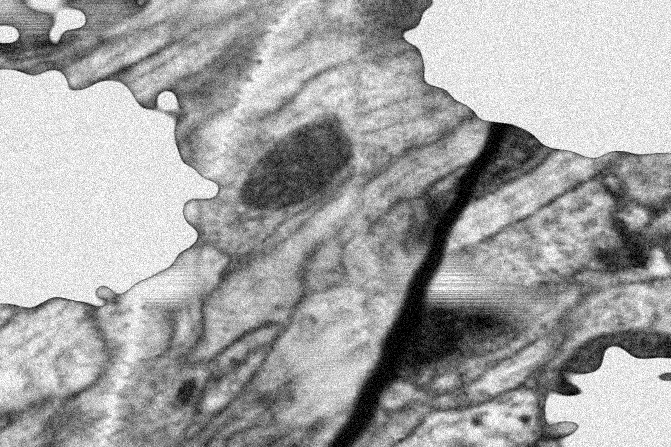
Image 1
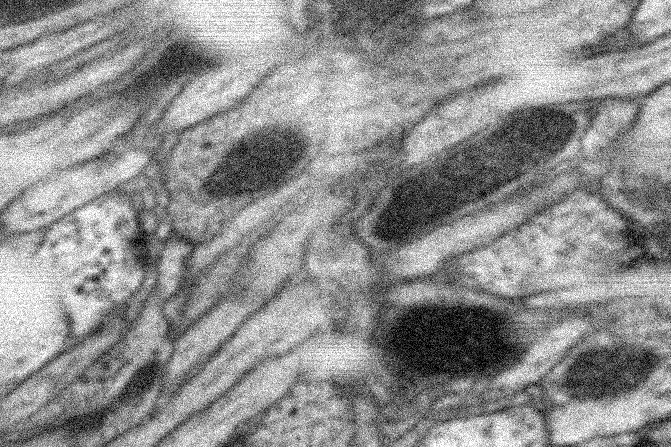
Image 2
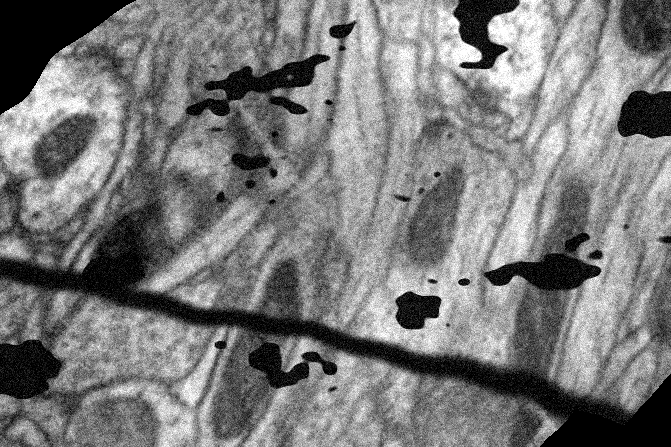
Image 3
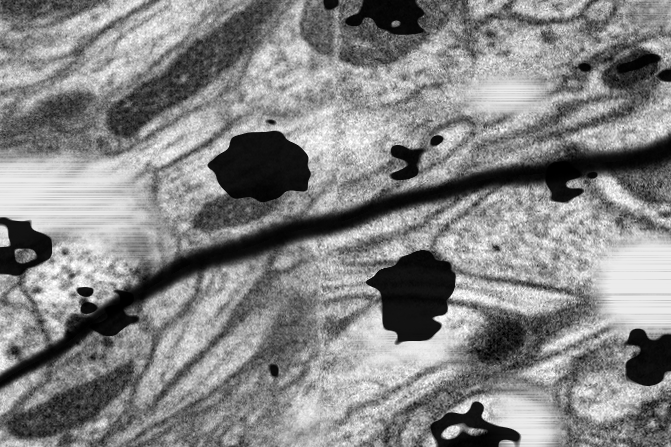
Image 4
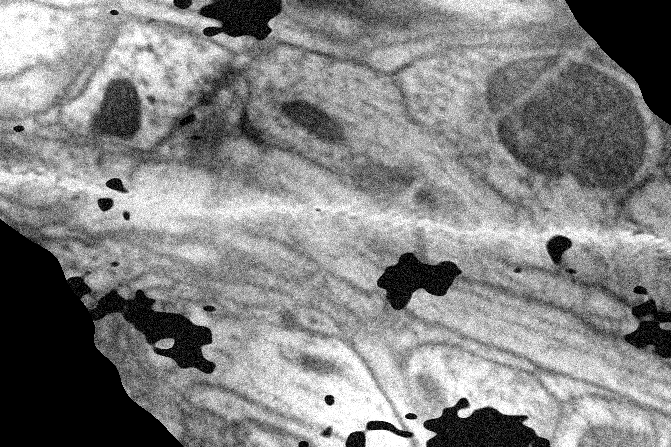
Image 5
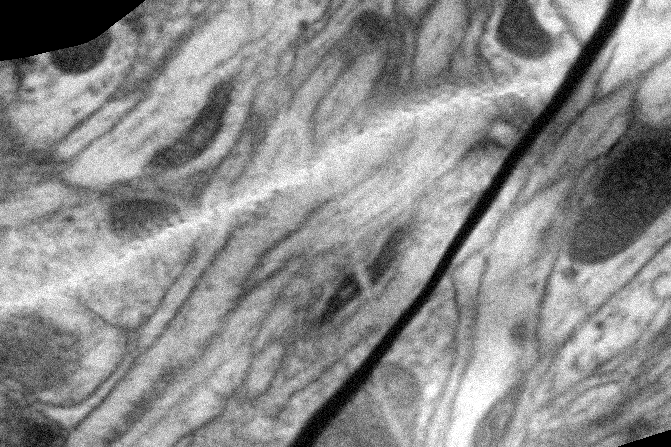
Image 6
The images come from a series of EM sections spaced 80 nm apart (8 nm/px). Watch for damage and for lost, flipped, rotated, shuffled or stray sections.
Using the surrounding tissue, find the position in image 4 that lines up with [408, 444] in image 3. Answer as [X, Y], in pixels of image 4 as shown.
[448, 4]

